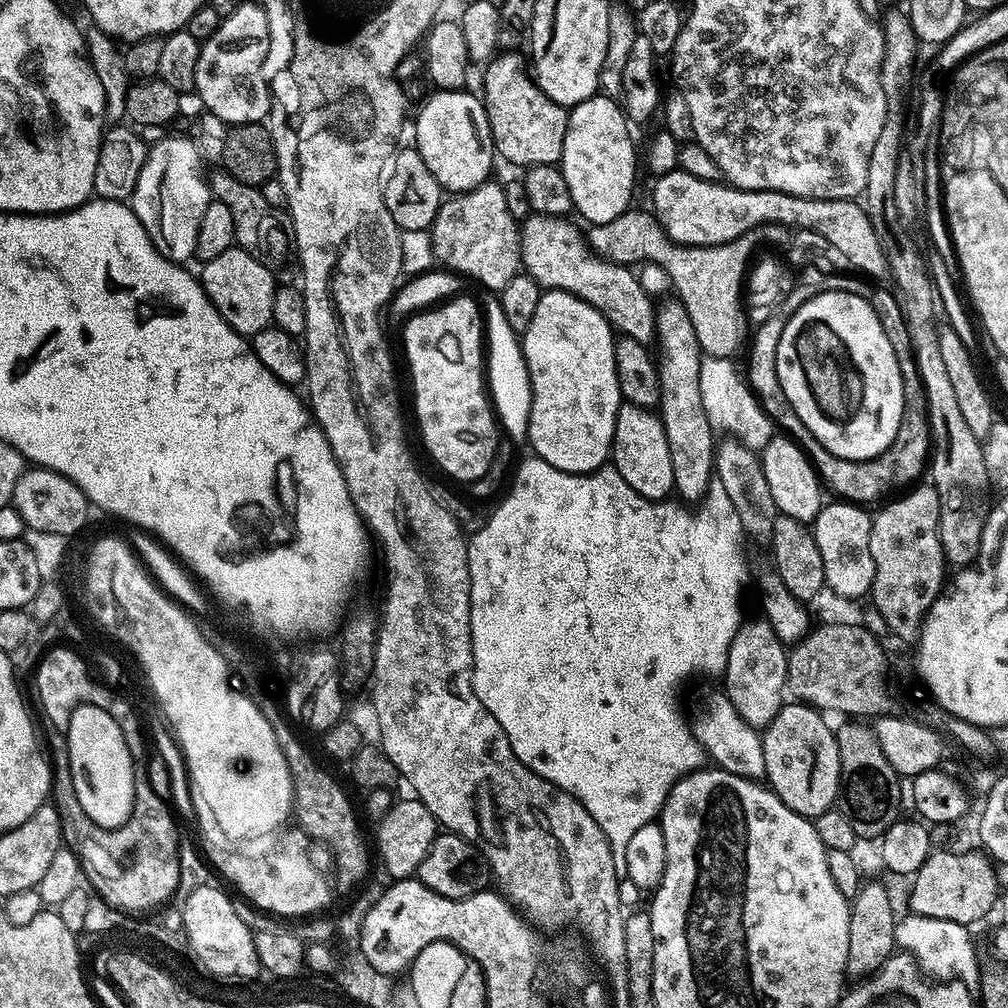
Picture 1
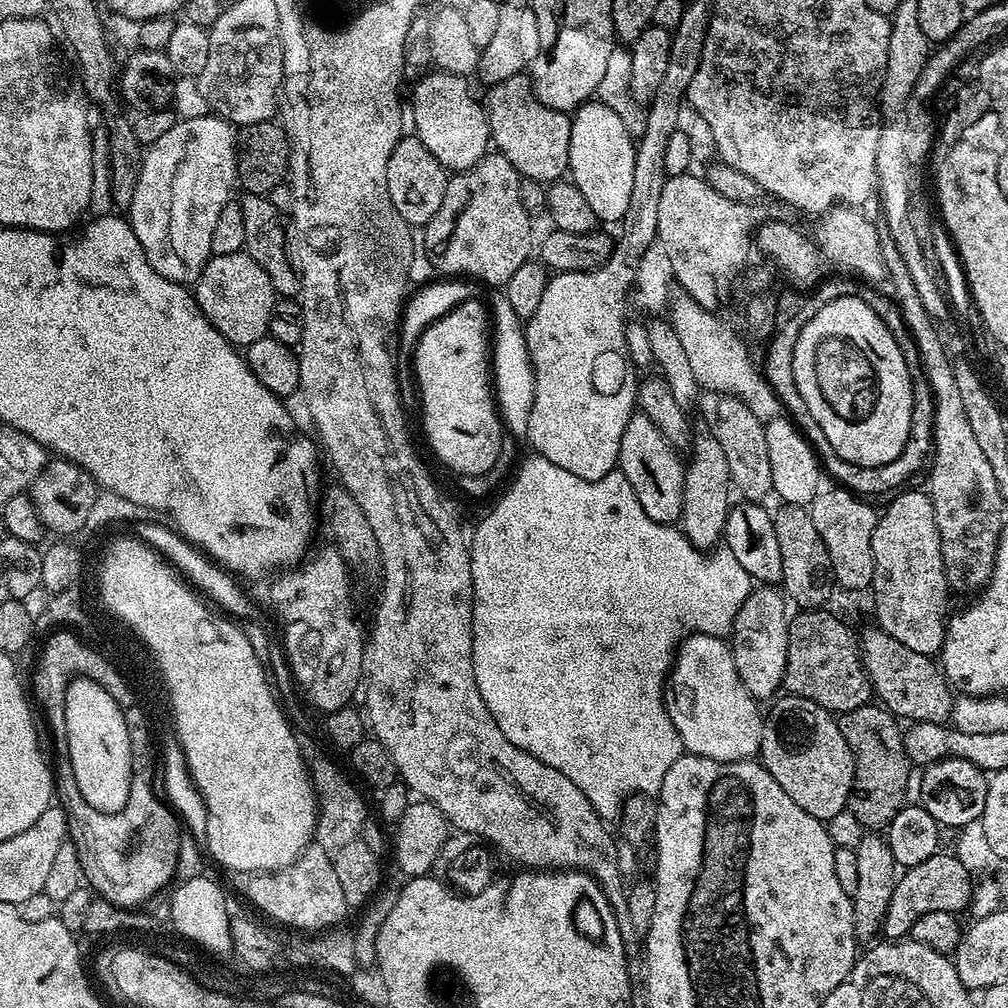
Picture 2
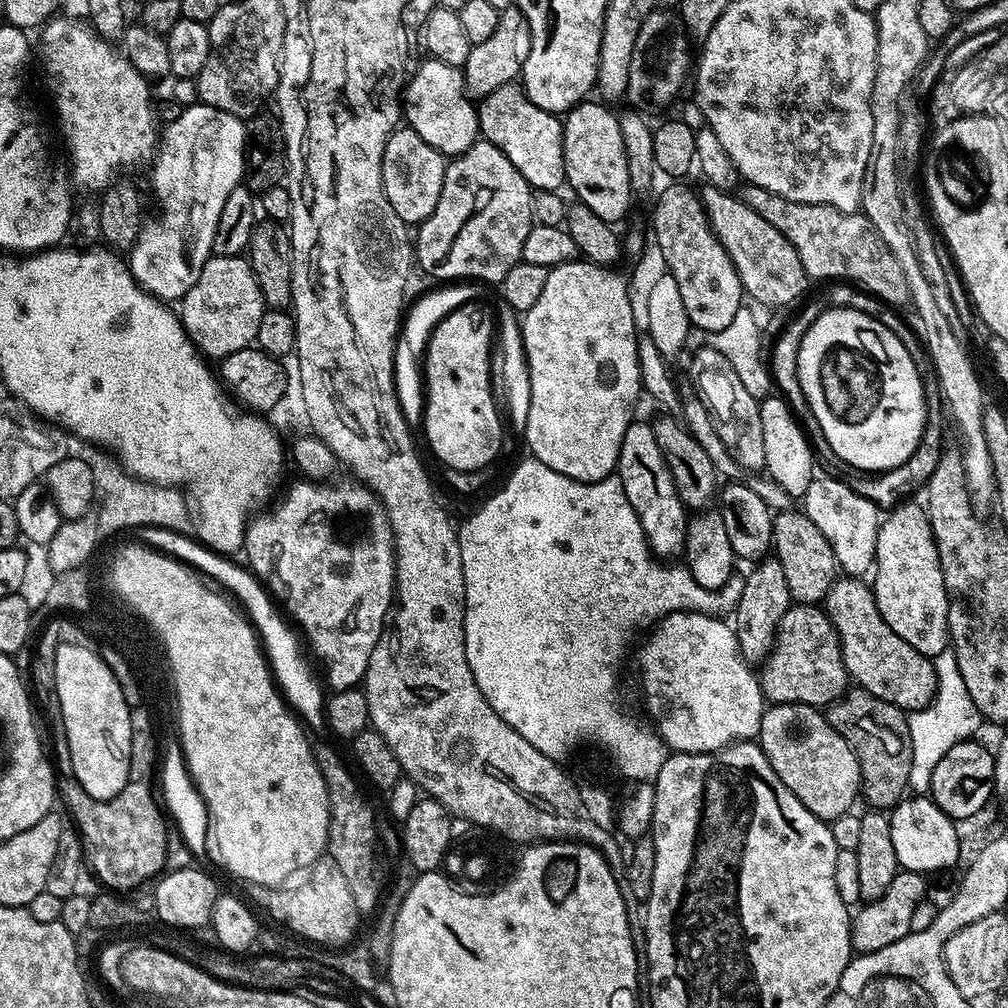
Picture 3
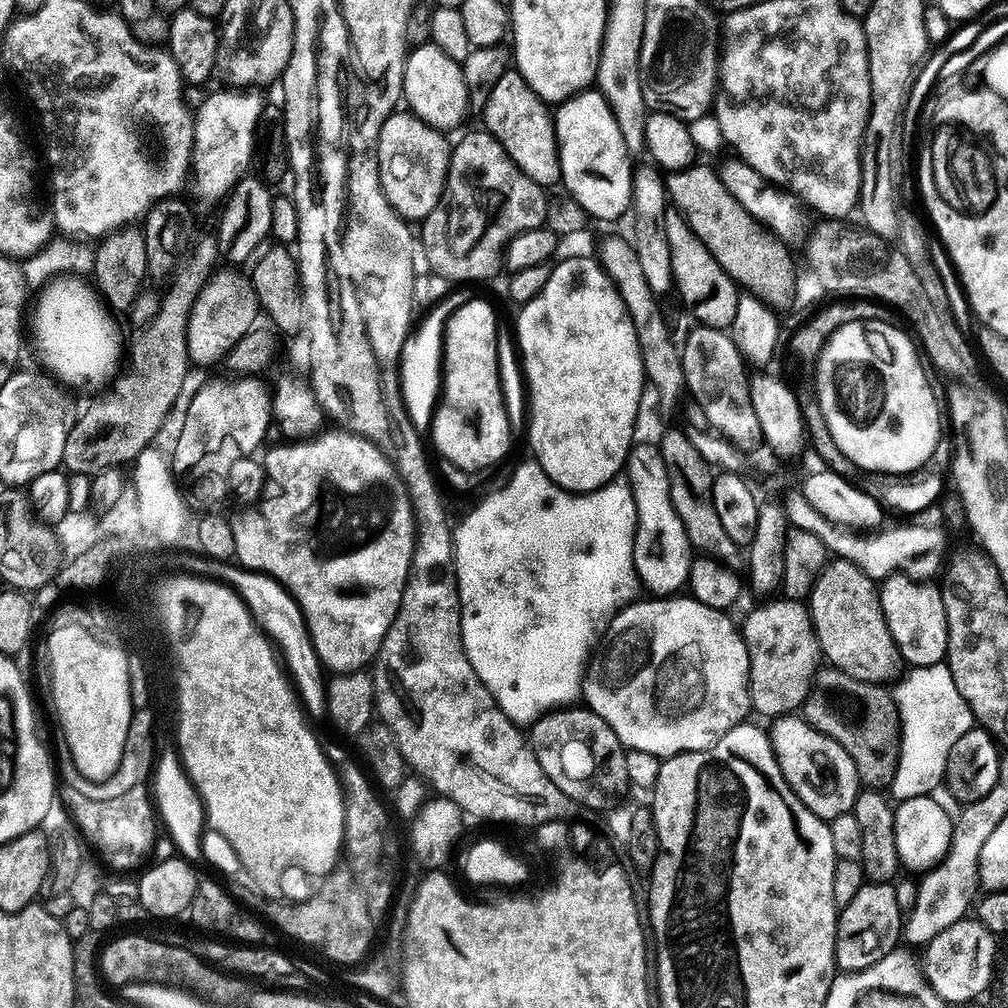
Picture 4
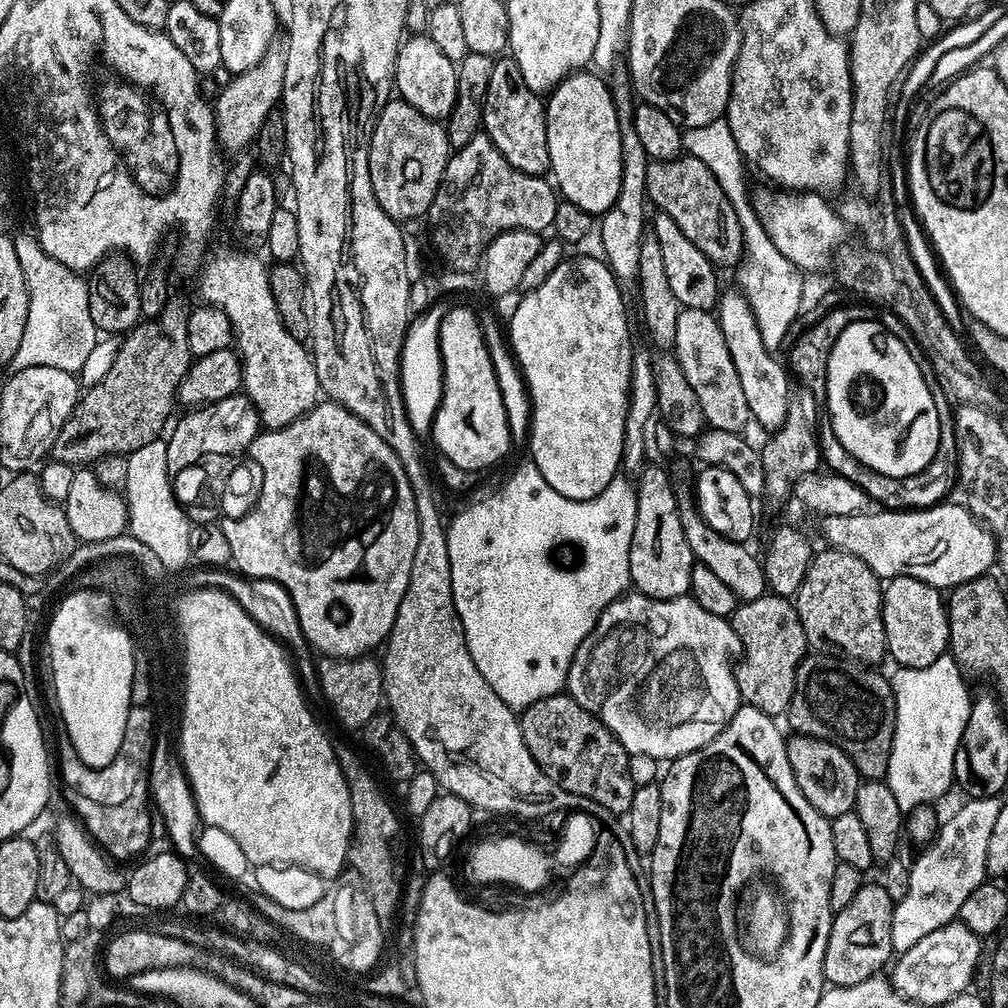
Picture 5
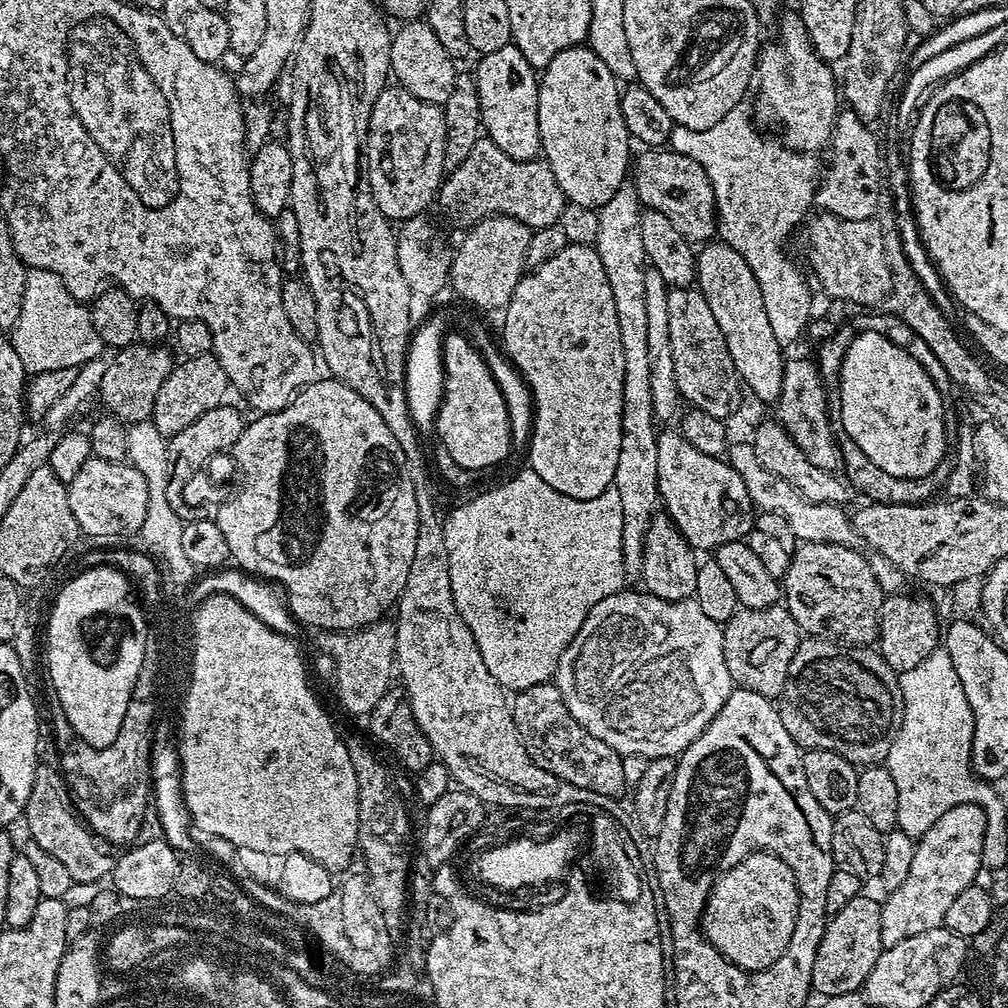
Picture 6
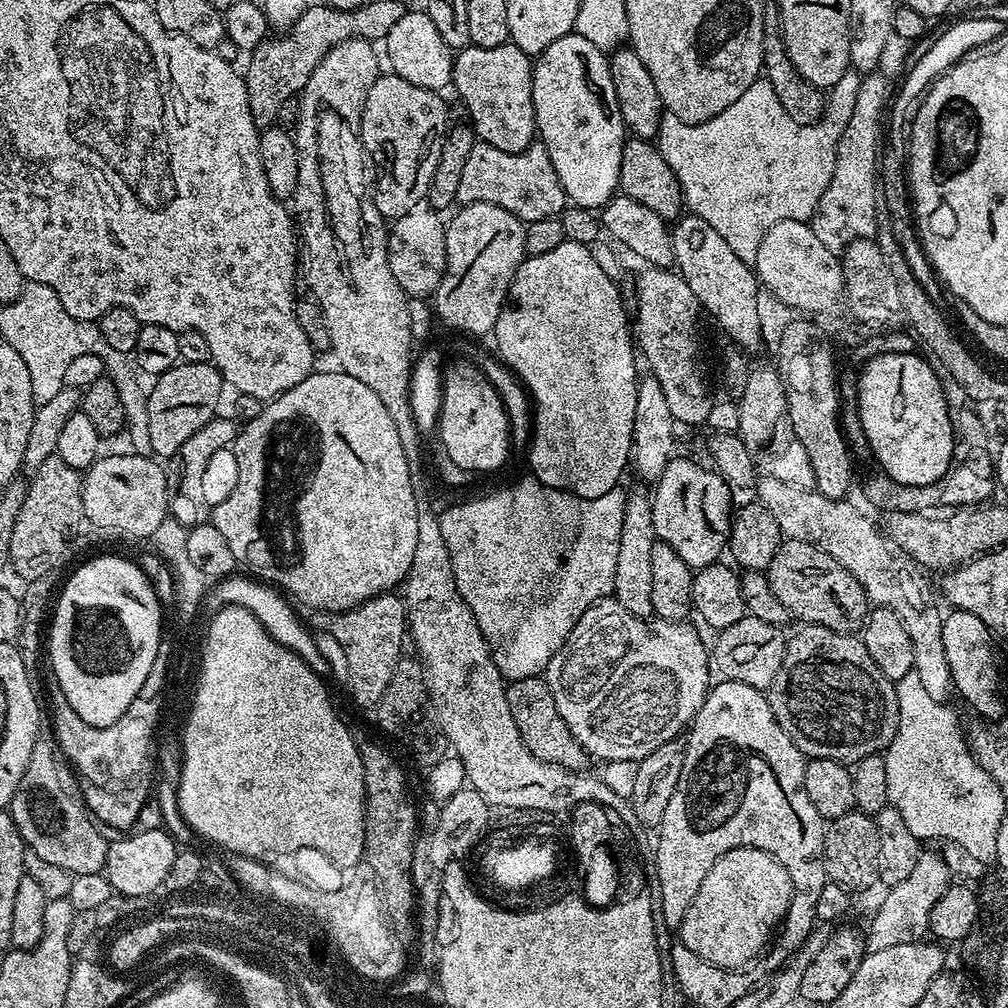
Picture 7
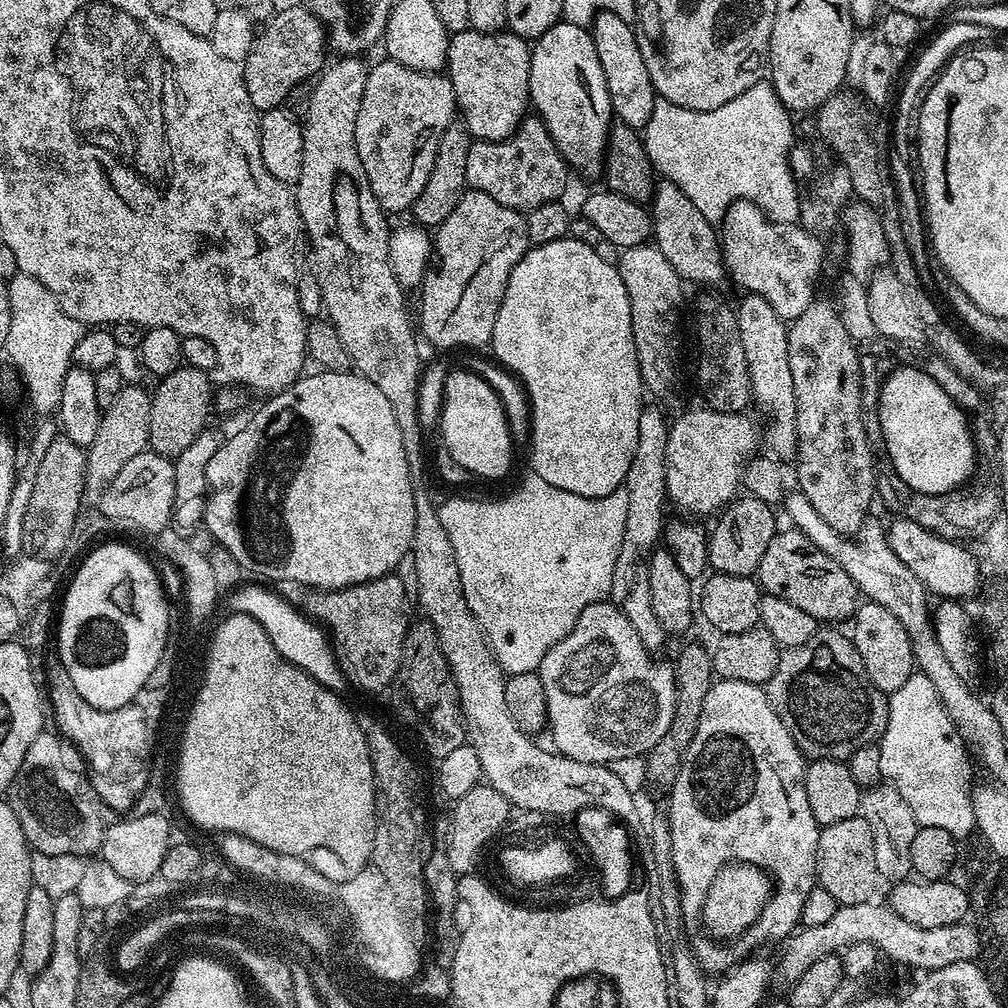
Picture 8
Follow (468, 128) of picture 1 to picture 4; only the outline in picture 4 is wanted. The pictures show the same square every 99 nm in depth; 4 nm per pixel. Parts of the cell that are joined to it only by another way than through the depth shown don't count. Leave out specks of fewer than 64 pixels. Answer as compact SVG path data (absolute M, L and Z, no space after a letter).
M425 42L407 53L404 62L404 94L407 107L432 128L449 130L456 128L470 112L468 91L464 81L464 69L450 58L438 45Z

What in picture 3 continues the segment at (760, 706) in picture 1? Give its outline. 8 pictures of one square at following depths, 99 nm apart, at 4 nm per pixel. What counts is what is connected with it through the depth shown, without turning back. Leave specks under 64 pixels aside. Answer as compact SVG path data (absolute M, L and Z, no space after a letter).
M765 558L755 565L749 576L743 577L742 594L734 609L734 631L740 652L749 665L756 666L767 660L772 650L772 642L776 639L776 631L786 610L794 601L786 586L786 574L782 574L782 566L774 558Z

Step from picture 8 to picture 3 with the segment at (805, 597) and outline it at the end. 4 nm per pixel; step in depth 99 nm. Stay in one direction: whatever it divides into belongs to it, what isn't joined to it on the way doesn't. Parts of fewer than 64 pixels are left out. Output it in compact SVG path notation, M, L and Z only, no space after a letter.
M837 578L830 586L828 595L824 597L822 607L828 613L836 636L840 639L840 649L848 675L859 687L874 694L874 698L882 698L882 702L890 702L894 706L903 708L908 714L926 707L934 699L936 695L935 663L918 650L914 650L910 642L902 642L902 638L898 638L898 634L894 634L894 630L886 626L886 618L882 618L876 605L876 596L863 579Z

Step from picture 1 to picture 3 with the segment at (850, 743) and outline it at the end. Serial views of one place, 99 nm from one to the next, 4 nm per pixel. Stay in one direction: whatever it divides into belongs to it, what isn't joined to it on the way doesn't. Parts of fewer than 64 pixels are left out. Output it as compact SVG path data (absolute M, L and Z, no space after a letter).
M852 686L845 691L843 696L833 700L827 705L826 715L830 726L854 750L860 767L860 792L862 800L868 803L872 810L891 810L901 801L909 791L908 779L910 778L910 766L912 765L912 744L908 740L908 716L903 708L894 706L890 702L882 702L882 698L874 698L866 689Z

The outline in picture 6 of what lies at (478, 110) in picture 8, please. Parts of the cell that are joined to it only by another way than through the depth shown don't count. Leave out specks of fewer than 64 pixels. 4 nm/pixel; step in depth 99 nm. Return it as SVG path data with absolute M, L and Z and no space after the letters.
M513 43L502 46L502 50L480 56L477 61L474 75L480 103L480 122L487 139L510 154L510 158L537 159L542 152L538 124L540 82L537 69L526 62L526 54L522 54L522 50L518 50L518 46Z

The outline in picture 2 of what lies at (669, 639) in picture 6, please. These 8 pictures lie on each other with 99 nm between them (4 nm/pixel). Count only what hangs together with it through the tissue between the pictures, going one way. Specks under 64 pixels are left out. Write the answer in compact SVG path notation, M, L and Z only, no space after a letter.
M701 632L685 636L676 649L664 686L664 705L670 714L670 722L674 722L674 730L684 743L685 753L718 762L751 760L759 753L764 725L762 708L746 690L746 686L742 686L742 678L738 678L738 670L734 666L732 649L721 637L707 636Z

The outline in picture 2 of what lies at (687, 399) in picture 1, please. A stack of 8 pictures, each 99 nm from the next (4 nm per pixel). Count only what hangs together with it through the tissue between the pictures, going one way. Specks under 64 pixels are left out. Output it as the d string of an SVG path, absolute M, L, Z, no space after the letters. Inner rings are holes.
M711 431L693 435L690 451L684 464L684 489L682 490L682 510L678 527L684 537L701 550L712 550L721 543L730 507L730 468L726 466L726 454L718 446L718 438ZM692 452L692 453L691 453Z

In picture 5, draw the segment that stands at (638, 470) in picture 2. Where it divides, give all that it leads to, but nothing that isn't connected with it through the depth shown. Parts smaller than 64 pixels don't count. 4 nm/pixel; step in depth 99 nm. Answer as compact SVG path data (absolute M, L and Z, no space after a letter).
M645 467L635 481L636 517L634 538L630 542L630 574L635 591L652 600L673 600L690 589L694 557L682 530L676 505L676 489L669 469Z

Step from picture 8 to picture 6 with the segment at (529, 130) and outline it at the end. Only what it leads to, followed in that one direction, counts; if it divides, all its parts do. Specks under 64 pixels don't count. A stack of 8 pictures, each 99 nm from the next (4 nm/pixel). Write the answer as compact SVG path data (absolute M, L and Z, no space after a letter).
M487 138L480 139L474 150L470 150L470 158L466 158L462 166L447 173L442 182L438 193L438 206L446 206L450 214L456 216L460 192L462 198L466 194L466 202L468 194L474 192L474 214L486 212L490 216L509 216L533 230L557 223L566 203L562 186L558 186L558 178L554 178L554 170L547 159L515 160Z

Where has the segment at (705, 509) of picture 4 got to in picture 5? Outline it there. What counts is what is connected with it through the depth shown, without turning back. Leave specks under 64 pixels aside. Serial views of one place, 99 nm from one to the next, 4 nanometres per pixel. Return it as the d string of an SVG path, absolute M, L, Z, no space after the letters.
M676 460L673 464L670 464L670 475L676 489L676 505L680 511L680 517L682 518L682 530L686 534L686 542L690 546L695 563L708 567L716 577L722 582L726 582L726 586L730 586L730 590L734 590L737 601L747 602L749 600L756 600L759 596L765 595L766 585L764 582L764 565L761 557L757 554L755 556L755 554L748 549L749 545L747 543L726 538L722 534L718 534L718 530L714 530L709 526L706 522L706 518L702 516L699 508L696 506L694 488L690 483L690 476L688 480L687 462L684 460Z

